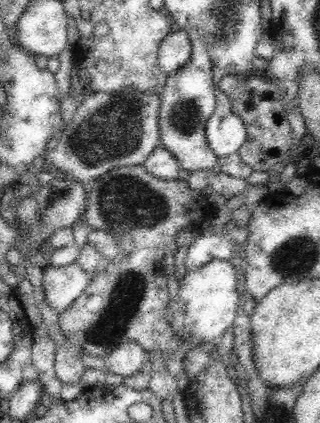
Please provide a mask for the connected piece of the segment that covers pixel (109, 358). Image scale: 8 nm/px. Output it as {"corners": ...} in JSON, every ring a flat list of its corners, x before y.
{"corners":[[124,341,111,354,103,357,108,370,123,376,129,376,140,370,148,354,138,343]]}

